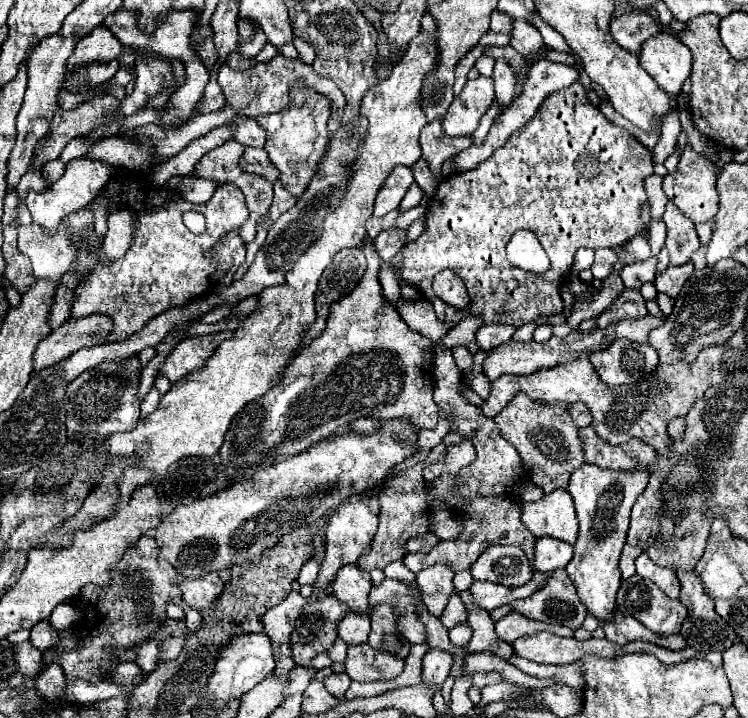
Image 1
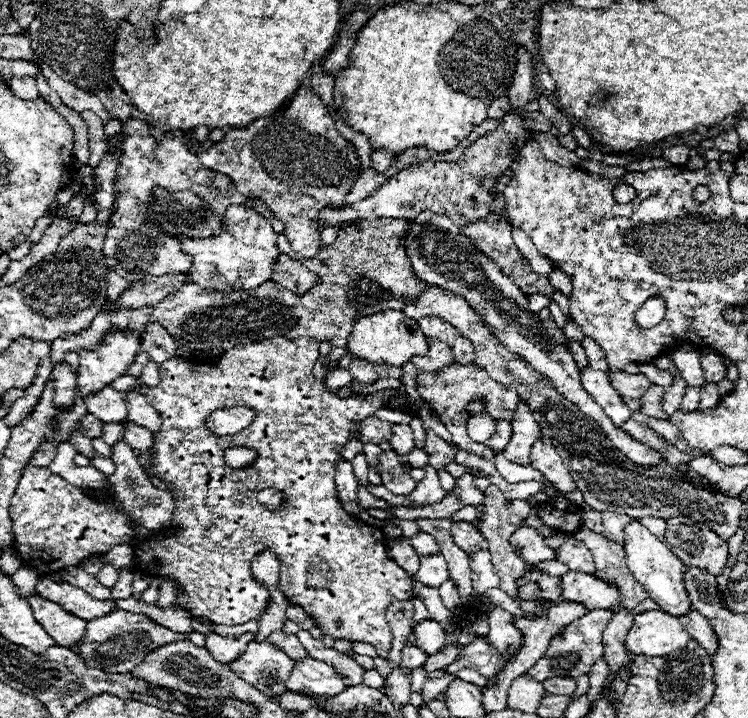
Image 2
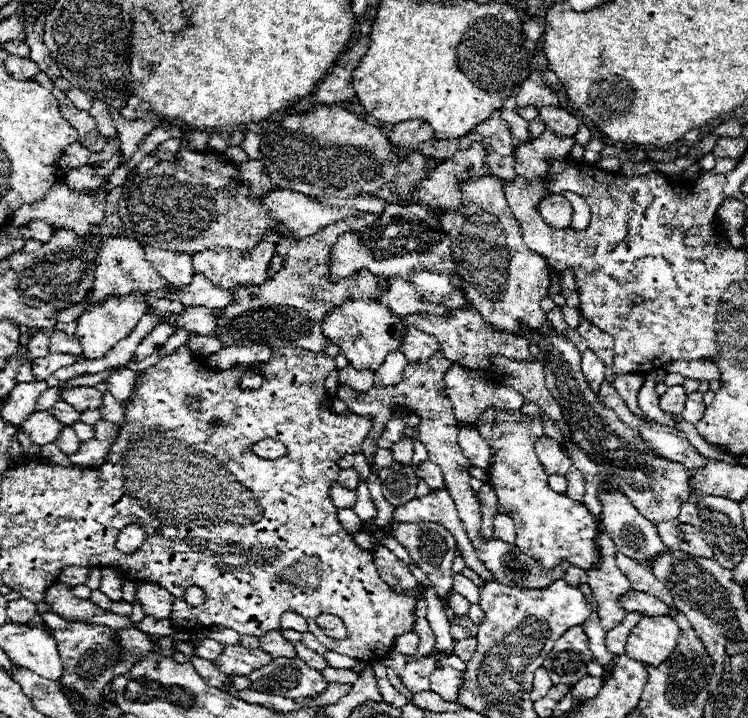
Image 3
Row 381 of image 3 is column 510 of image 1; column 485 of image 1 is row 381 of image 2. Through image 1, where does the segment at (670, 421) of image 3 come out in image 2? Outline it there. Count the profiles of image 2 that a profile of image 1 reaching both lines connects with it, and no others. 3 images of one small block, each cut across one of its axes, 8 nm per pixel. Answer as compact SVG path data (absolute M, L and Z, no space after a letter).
M610 368L606 376L608 380L612 380L612 388L616 388L616 392L620 392L622 398L640 398L650 388L650 380L644 374L614 372Z

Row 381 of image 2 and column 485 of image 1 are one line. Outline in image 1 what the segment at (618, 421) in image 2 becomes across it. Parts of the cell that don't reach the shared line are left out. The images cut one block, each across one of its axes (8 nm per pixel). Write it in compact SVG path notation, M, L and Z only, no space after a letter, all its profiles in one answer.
M534 572L532 580L524 586L516 586L516 588L508 588L508 586L502 586L502 584L488 584L488 582L480 582L476 580L470 588L470 592L474 594L476 598L476 604L480 604L482 608L486 608L488 612L498 608L498 606L504 606L504 604L510 604L518 598L528 598L532 596L536 590L544 588L544 584L548 582L548 574L544 572Z

